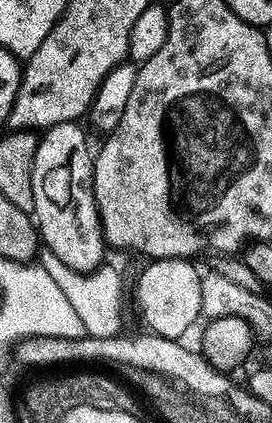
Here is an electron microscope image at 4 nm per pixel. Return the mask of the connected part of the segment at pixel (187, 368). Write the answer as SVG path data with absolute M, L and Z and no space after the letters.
M142 332L139 338L126 338L119 336L112 339L94 339L89 336L81 338L27 338L26 341L18 343L16 353L18 353L18 362L22 366L72 366L74 368L77 362L111 362L114 366L127 366L133 372L145 372L148 374L160 374L164 378L169 378L171 382L187 391L193 392L199 399L206 398L226 398L230 394L231 380L225 373L219 373L203 358L201 353L189 350L182 346L181 341L173 338L161 338L158 334Z

